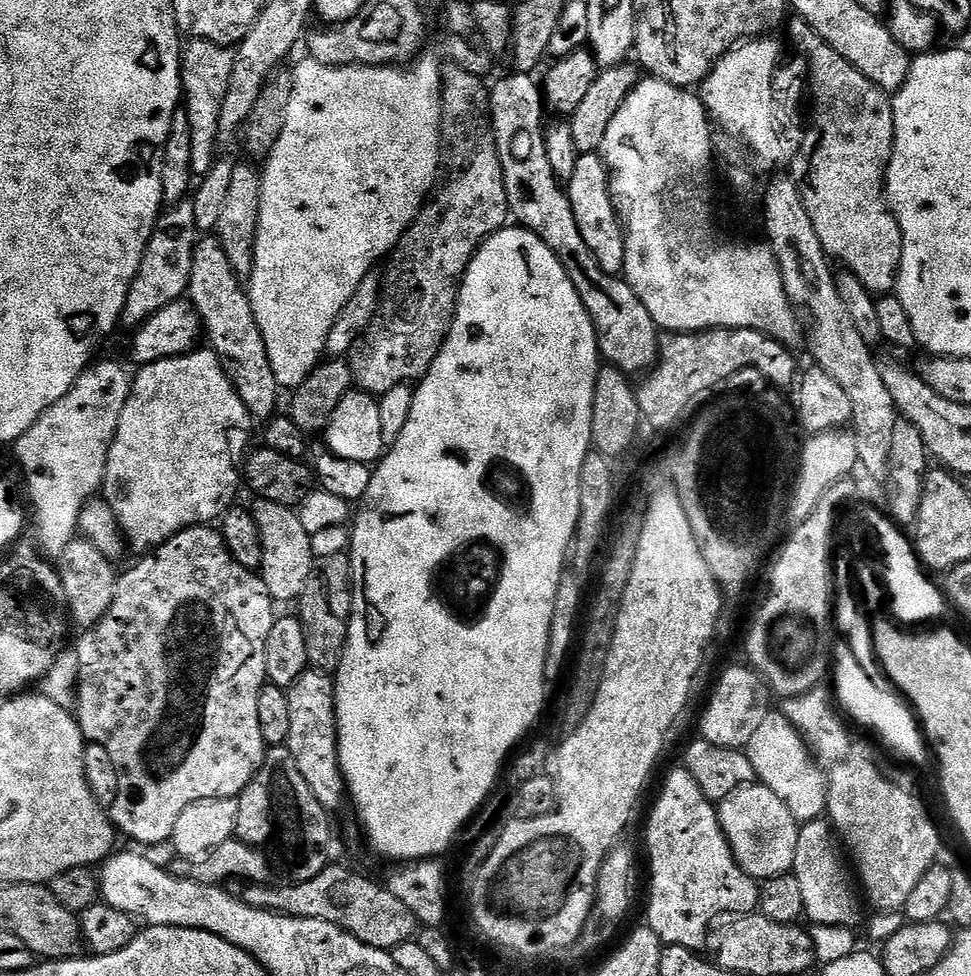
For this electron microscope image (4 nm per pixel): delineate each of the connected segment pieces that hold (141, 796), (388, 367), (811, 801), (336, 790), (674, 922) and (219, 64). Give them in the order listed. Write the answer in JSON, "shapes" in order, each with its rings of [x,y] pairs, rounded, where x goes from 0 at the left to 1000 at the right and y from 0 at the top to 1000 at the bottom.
{"shapes":[[[[203,539],[201,541],[192,541],[188,545],[184,545],[181,549],[175,550],[170,557],[166,557],[164,561],[151,567],[133,586],[125,585],[123,587],[119,603],[117,605],[117,615],[111,622],[110,631],[106,631],[102,637],[95,643],[83,647],[81,650],[82,657],[78,660],[78,672],[76,671],[76,679],[80,685],[80,696],[78,698],[78,720],[76,722],[76,733],[78,739],[82,741],[82,747],[87,753],[88,759],[100,762],[101,765],[107,766],[107,770],[111,774],[111,779],[115,782],[115,787],[119,790],[119,821],[113,827],[113,839],[116,848],[125,858],[133,857],[136,861],[141,861],[144,867],[152,865],[165,864],[171,861],[176,862],[179,855],[179,842],[183,842],[183,837],[187,835],[187,830],[192,830],[192,826],[196,826],[200,822],[208,822],[212,818],[237,818],[244,819],[249,809],[253,809],[253,805],[257,805],[257,801],[262,797],[262,793],[272,784],[272,772],[274,763],[270,756],[270,747],[266,744],[266,711],[270,711],[270,703],[276,696],[274,691],[274,654],[278,654],[278,641],[282,634],[282,617],[278,613],[278,609],[274,605],[272,597],[268,595],[267,589],[261,583],[253,580],[245,580],[245,576],[241,576],[241,572],[237,568],[237,564],[233,559],[233,555],[228,551],[226,544],[218,539]]],[[[464,64],[458,65],[454,69],[453,84],[455,87],[453,91],[453,170],[458,177],[461,175],[461,181],[458,182],[457,190],[455,190],[455,184],[452,192],[438,205],[437,212],[428,220],[428,226],[417,236],[416,243],[408,249],[408,253],[404,255],[399,263],[398,272],[400,270],[400,276],[394,276],[393,279],[391,313],[387,319],[387,325],[381,330],[379,338],[371,343],[369,350],[365,350],[361,361],[356,366],[359,376],[363,377],[363,387],[366,397],[373,402],[382,402],[388,408],[398,400],[404,400],[406,395],[424,393],[437,388],[438,383],[441,382],[441,376],[447,371],[447,367],[451,367],[451,363],[461,345],[461,340],[465,336],[465,330],[470,326],[470,310],[474,304],[474,295],[478,291],[478,282],[488,264],[488,260],[510,238],[520,233],[525,225],[523,208],[521,207],[521,186],[517,182],[517,166],[513,162],[513,150],[509,141],[509,133],[507,132],[507,114],[503,103],[505,97],[504,87],[502,85],[498,87],[499,83],[495,79],[484,76],[480,72],[476,72],[476,68]]],[[[792,728],[791,734],[786,737],[784,744],[772,757],[768,769],[772,777],[772,785],[777,785],[779,790],[780,800],[788,803],[793,809],[797,809],[797,814],[801,814],[801,818],[805,818],[805,822],[809,822],[809,830],[814,830],[814,834],[818,834],[821,842],[843,840],[850,835],[853,827],[853,804],[850,788],[837,775],[832,762],[822,752],[819,744],[808,736],[806,728]]],[[[319,686],[296,706],[299,733],[299,755],[296,765],[303,776],[312,797],[322,809],[334,829],[345,832],[356,820],[354,797],[347,780],[346,704],[341,692]]],[[[696,785],[696,788],[685,797],[684,804],[680,807],[680,817],[677,818],[676,825],[673,826],[671,833],[667,836],[667,881],[671,884],[671,911],[667,914],[667,943],[665,943],[665,947],[666,950],[674,953],[681,968],[697,967],[714,973],[721,973],[721,970],[724,972],[728,968],[729,952],[732,951],[733,942],[736,939],[743,939],[749,934],[779,934],[783,929],[783,906],[773,898],[769,898],[764,891],[764,887],[760,887],[760,883],[752,871],[752,863],[742,845],[738,825],[729,820],[727,814],[723,814],[723,809],[719,809],[719,801],[715,801],[715,797],[711,797],[711,793],[704,790],[703,786]]],[[[198,39],[188,46],[185,85],[187,109],[196,121],[196,170],[199,181],[210,181],[225,163],[225,117],[229,117],[229,100],[233,100],[233,88],[237,88],[237,76],[241,76],[242,58],[238,48],[215,41]]]]}

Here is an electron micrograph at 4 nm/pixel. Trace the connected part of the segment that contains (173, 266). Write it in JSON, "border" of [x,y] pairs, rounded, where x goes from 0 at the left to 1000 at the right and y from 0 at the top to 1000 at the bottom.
{"border":[[[191,203],[170,212],[161,226],[154,248],[148,257],[142,281],[136,287],[130,301],[130,314],[126,325],[127,335],[139,338],[153,328],[167,314],[175,314],[186,306],[194,298],[196,277],[200,273],[199,256],[202,254],[204,235],[200,227],[200,211],[197,204]]]}

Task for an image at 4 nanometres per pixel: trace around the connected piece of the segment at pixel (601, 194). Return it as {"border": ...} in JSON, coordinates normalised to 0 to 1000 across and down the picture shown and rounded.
{"border":[[[613,156],[598,158],[595,162],[595,170],[591,170],[591,179],[583,186],[583,196],[587,203],[587,211],[591,211],[591,223],[595,226],[595,236],[599,236],[599,244],[604,252],[608,252],[608,260],[616,264],[616,273],[620,273],[624,281],[639,283],[645,264],[643,231],[634,219],[628,177],[622,169],[622,161]]]}

